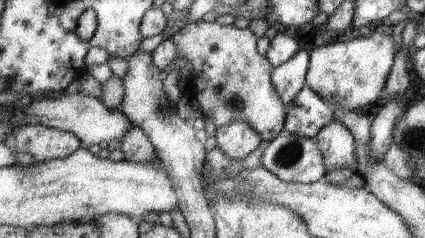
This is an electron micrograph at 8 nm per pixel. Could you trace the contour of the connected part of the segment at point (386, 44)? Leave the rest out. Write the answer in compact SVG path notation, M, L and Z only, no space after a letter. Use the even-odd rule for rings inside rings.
M378 28L370 37L317 47L310 52L306 84L334 107L348 111L377 104L397 60L397 53L395 40L385 28Z

